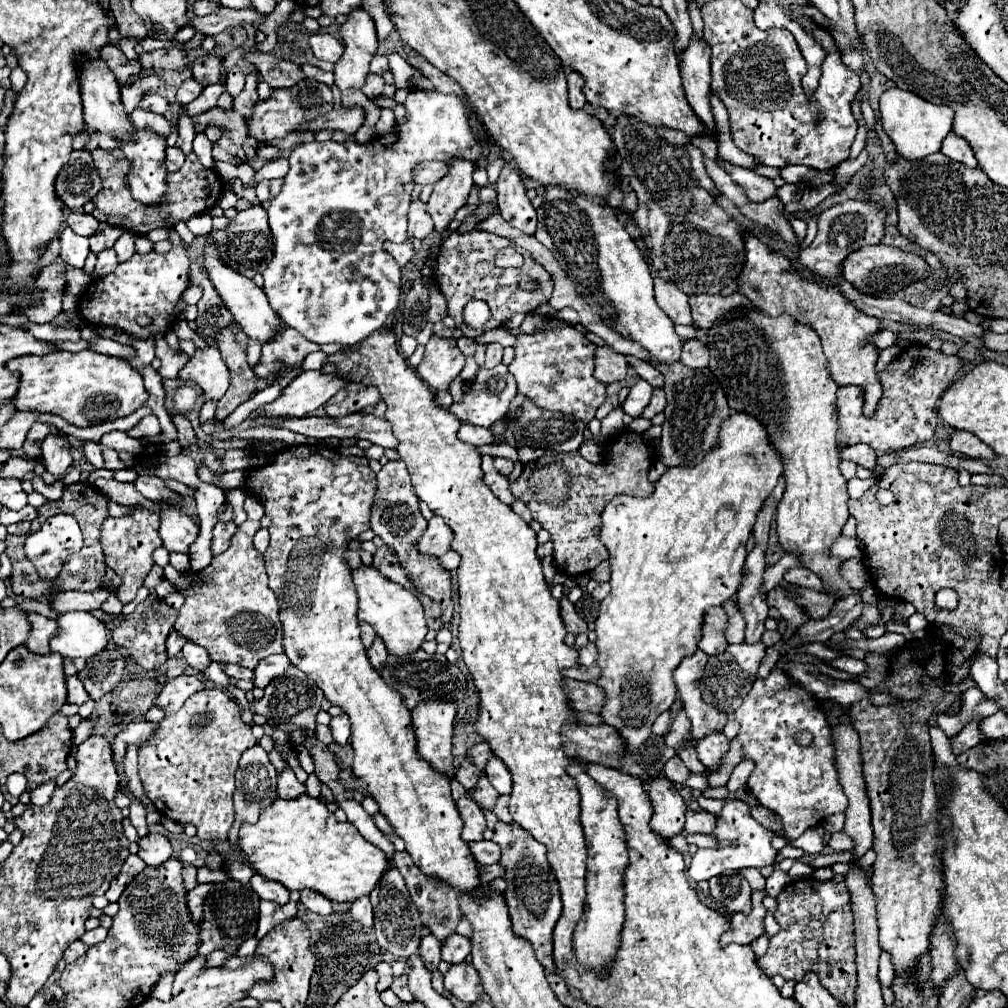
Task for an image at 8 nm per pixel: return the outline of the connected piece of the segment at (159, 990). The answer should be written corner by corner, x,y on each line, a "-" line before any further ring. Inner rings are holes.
161,974
161,982
157,982
157,988
153,990
153,998
157,1000
171,1000
171,980
175,974

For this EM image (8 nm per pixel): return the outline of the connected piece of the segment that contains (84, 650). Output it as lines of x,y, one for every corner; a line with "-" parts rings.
89,612
59,614
57,624
57,634
49,640
49,646
63,658
95,656
109,642
109,630

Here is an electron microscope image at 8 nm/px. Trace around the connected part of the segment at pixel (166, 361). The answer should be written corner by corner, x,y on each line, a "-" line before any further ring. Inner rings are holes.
175,230
171,234
171,240
173,240
173,250
171,252
167,252
167,254
157,254
157,252
135,254
131,260
119,264
115,272
93,280
93,284
81,296
81,302
79,302
79,312
91,324
117,326
123,332
127,332
129,336
133,336
135,340
157,336
157,342
159,342
157,358
161,360
159,374
163,378
177,378
179,370
189,360
189,356
185,352
177,352
165,342
165,332
175,322
175,312
173,310
175,310
181,294
185,292
187,284
189,284
189,278
187,278
189,258
185,254
183,240
179,238
179,234
-
139,314
149,314
153,318
153,326
149,326
149,328
139,326
135,322
135,318

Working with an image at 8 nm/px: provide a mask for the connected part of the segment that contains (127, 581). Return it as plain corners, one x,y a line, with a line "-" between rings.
135,508
129,516
121,518
107,518
101,526
101,546
105,552
107,566
123,578
121,588
117,589
116,596
123,604
129,604
137,590
143,586
145,576
153,566
153,548
161,546
159,538
159,514
147,508

